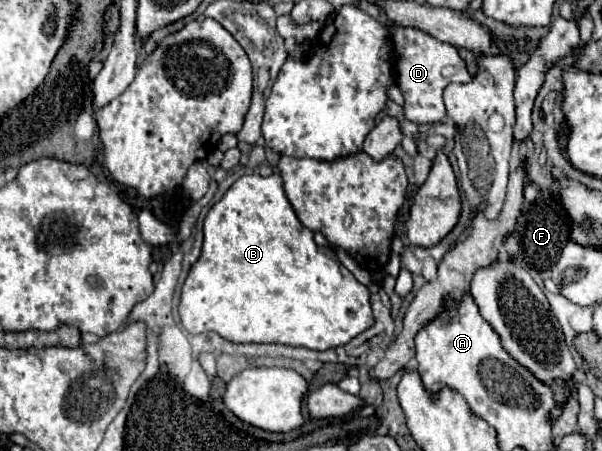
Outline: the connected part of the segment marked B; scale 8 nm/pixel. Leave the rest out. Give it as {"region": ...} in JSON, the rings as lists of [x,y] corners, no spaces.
{"region":[[[258,173],[252,175],[242,175],[228,191],[226,195],[208,211],[206,219],[204,219],[204,245],[202,245],[202,255],[198,259],[198,263],[190,269],[184,285],[182,285],[182,299],[178,305],[178,313],[180,313],[180,321],[182,327],[192,333],[192,335],[200,335],[206,331],[214,331],[218,333],[222,339],[232,341],[232,343],[282,343],[282,345],[290,345],[290,347],[306,347],[306,349],[314,349],[314,351],[326,351],[326,349],[334,349],[340,345],[346,345],[350,339],[354,339],[356,335],[360,335],[362,331],[366,331],[368,327],[372,327],[374,317],[372,317],[372,307],[370,307],[370,293],[368,289],[358,283],[348,271],[342,275],[340,271],[340,263],[328,255],[324,255],[318,245],[314,243],[314,233],[308,231],[296,217],[286,193],[284,193],[284,183],[280,175],[270,175],[270,177],[262,177]]]}

